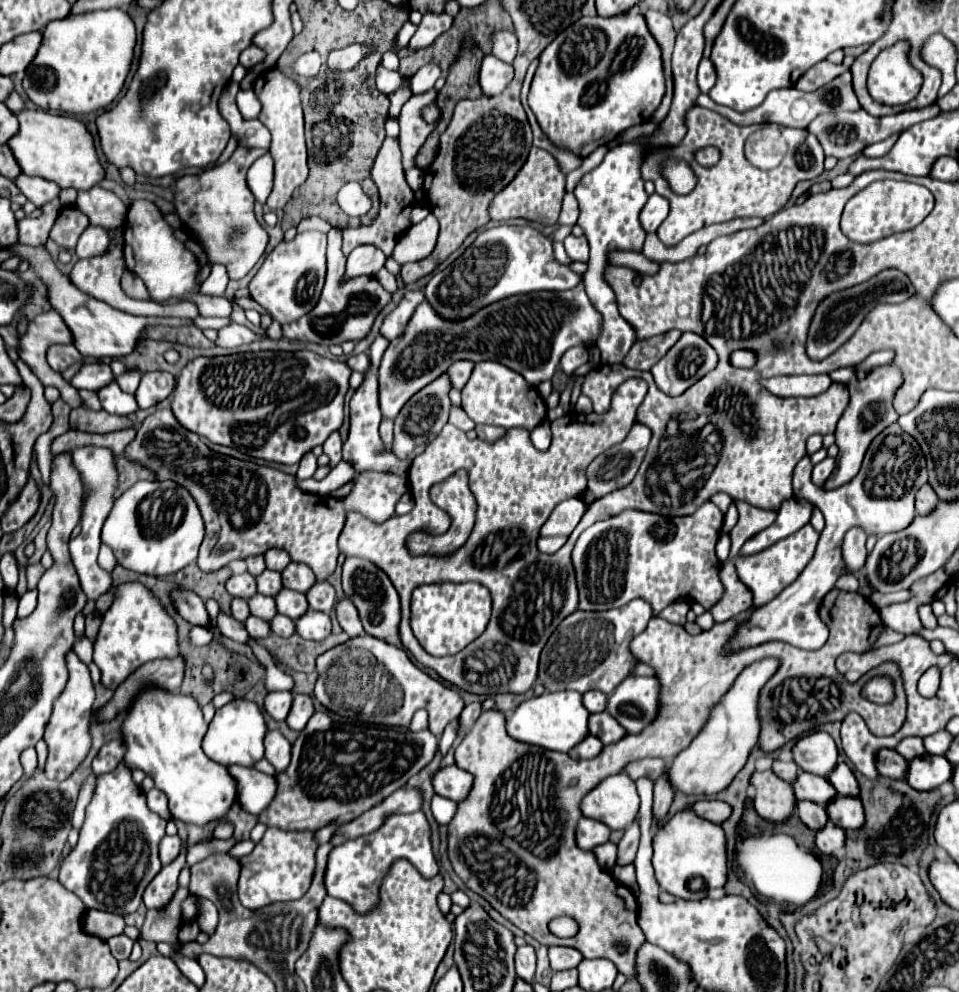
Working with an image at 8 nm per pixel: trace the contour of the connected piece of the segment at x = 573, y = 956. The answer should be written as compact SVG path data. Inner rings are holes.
M553 946L553 948L549 948L549 960L551 960L551 968L555 972L559 972L559 970L575 968L583 960L583 956L575 948Z

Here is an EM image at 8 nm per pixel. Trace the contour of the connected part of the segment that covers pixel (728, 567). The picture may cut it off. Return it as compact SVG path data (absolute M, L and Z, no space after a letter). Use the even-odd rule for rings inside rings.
M725 560L721 564L721 584L725 586L725 594L721 596L721 602L715 602L715 606L711 606L709 610L715 622L725 622L727 618L735 618L737 614L749 610L753 602L751 592L737 578L733 560Z

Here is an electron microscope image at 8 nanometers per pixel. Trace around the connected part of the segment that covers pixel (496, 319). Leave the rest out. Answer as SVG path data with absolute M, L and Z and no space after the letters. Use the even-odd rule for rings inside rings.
M583 282L567 292L531 292L531 294L517 294L509 296L505 300L493 302L477 314L471 314L469 318L463 318L461 322L449 322L445 318L439 318L439 314L429 308L429 302L423 302L417 306L415 314L411 316L403 336L391 340L389 348L383 354L381 366L379 366L379 404L381 412L387 418L395 418L403 404L421 388L425 388L429 382L437 380L441 374L447 372L447 368L457 360L495 360L503 366L519 372L531 386L539 386L545 380L551 380L555 368L559 366L559 358L565 350L571 346L587 346L591 342L597 342L601 326L601 316L591 306Z

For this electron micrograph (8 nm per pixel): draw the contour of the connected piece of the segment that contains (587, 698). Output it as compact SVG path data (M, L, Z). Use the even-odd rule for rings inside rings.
M585 692L583 694L583 706L595 714L595 712L603 712L605 710L605 704L607 702L607 694L601 694L601 692Z

